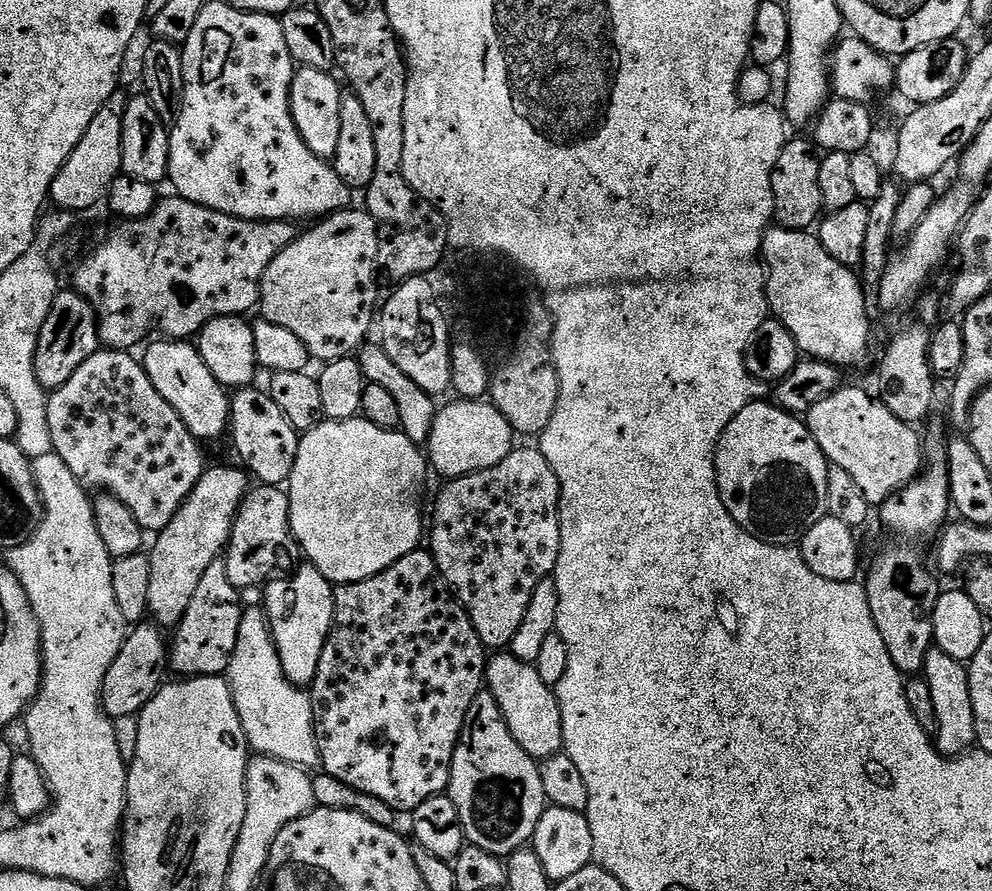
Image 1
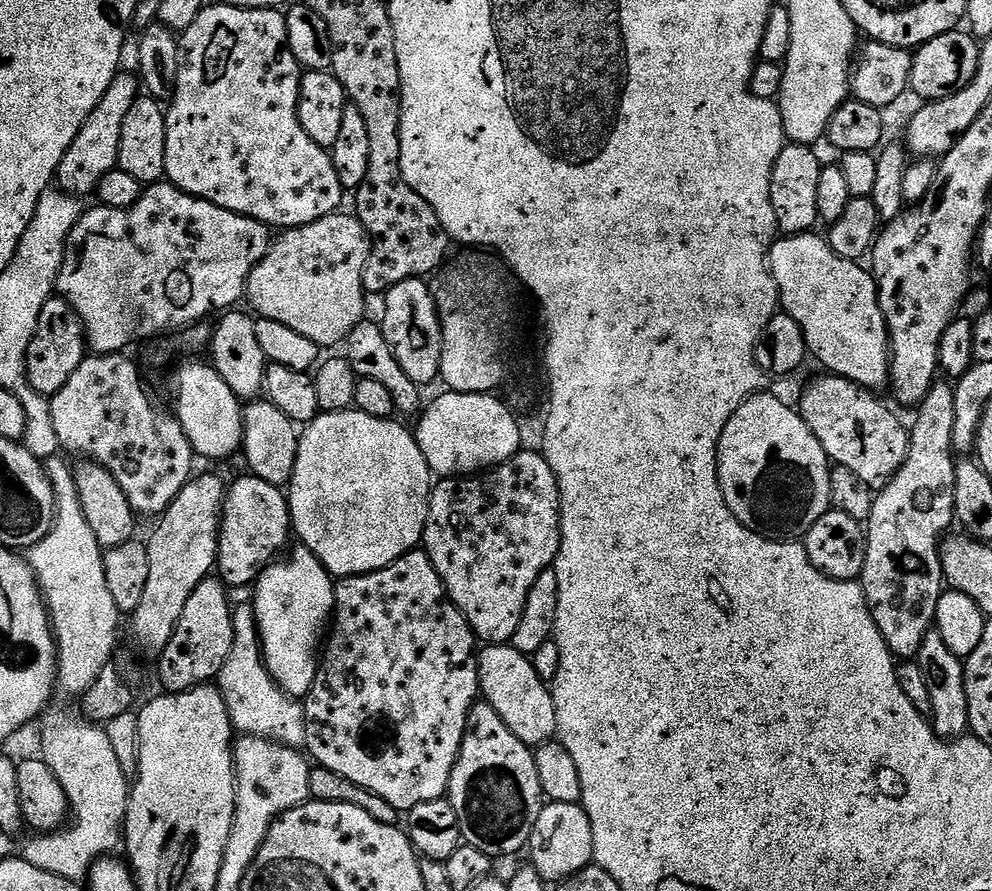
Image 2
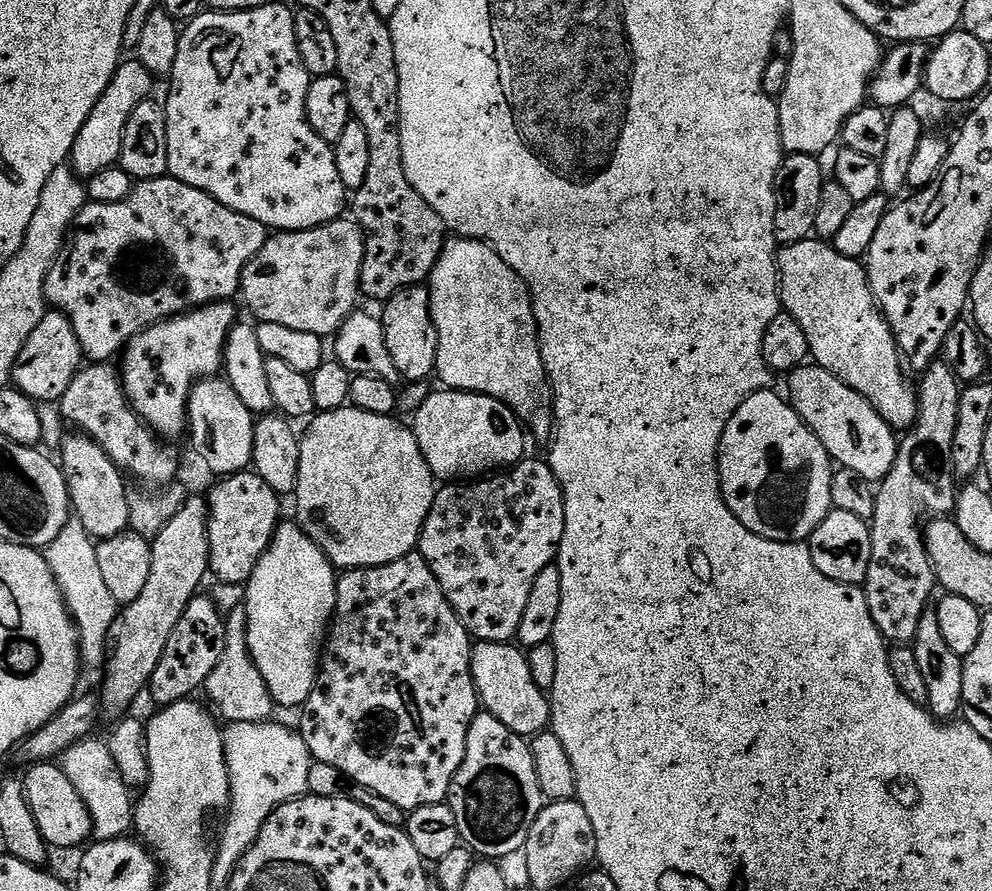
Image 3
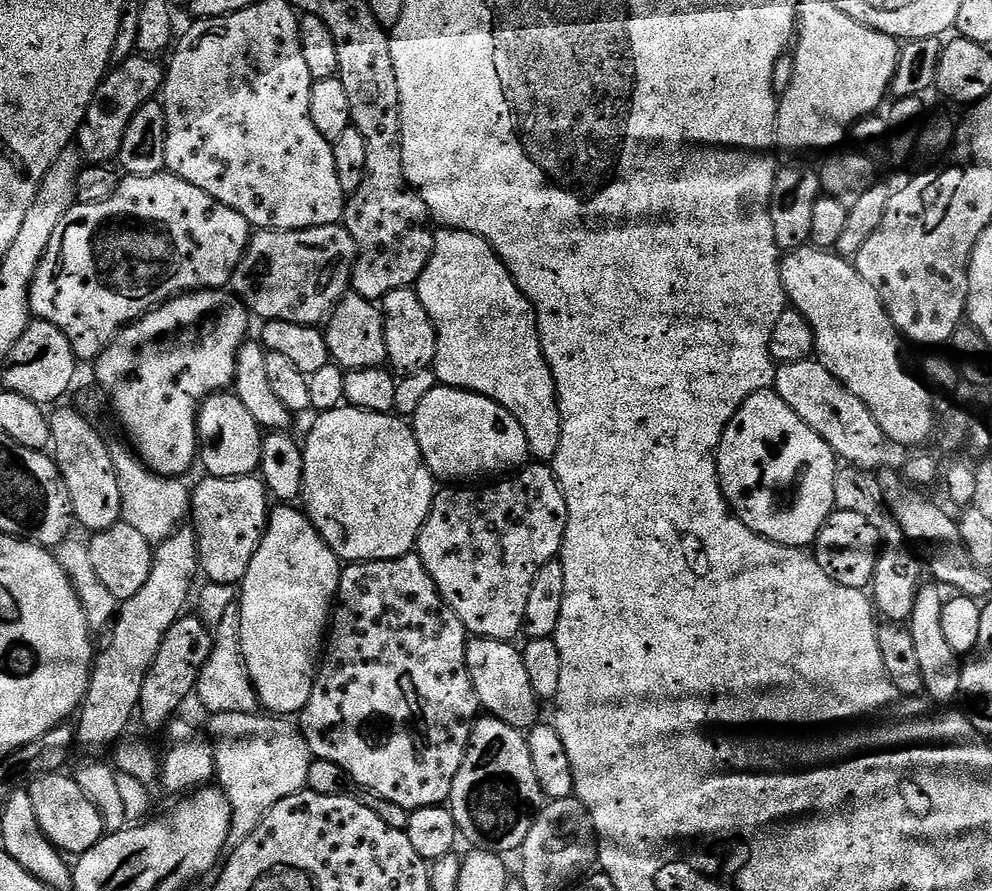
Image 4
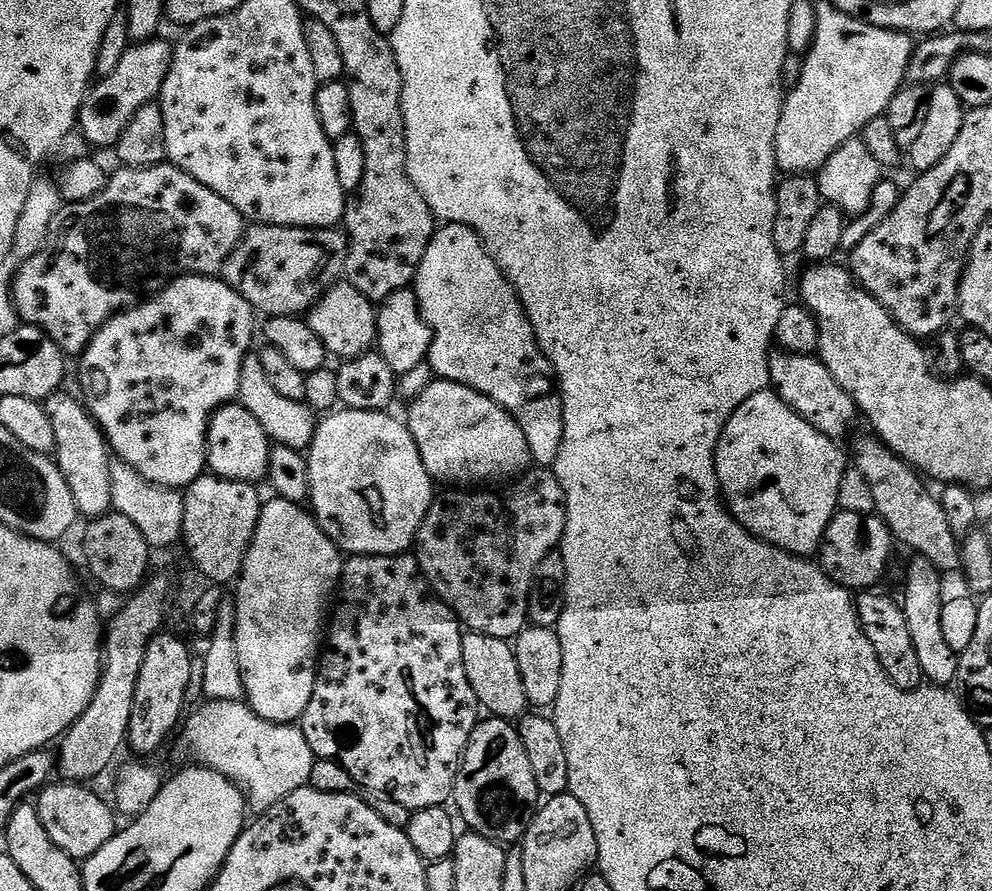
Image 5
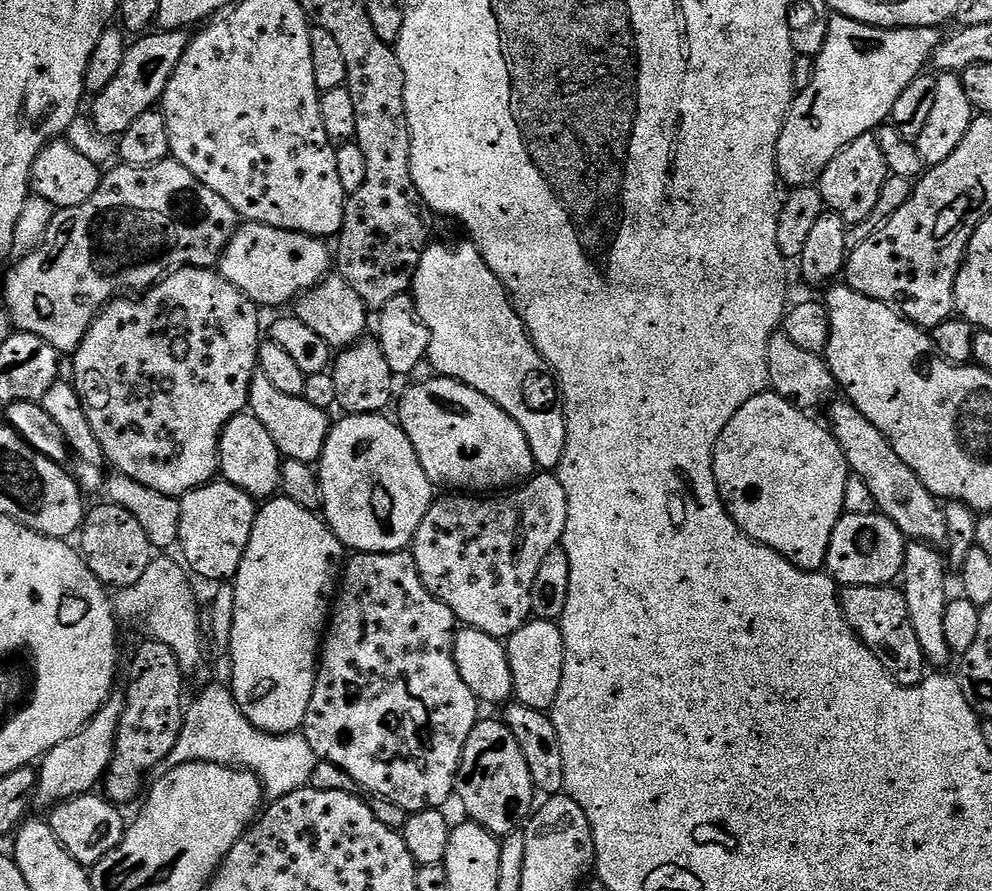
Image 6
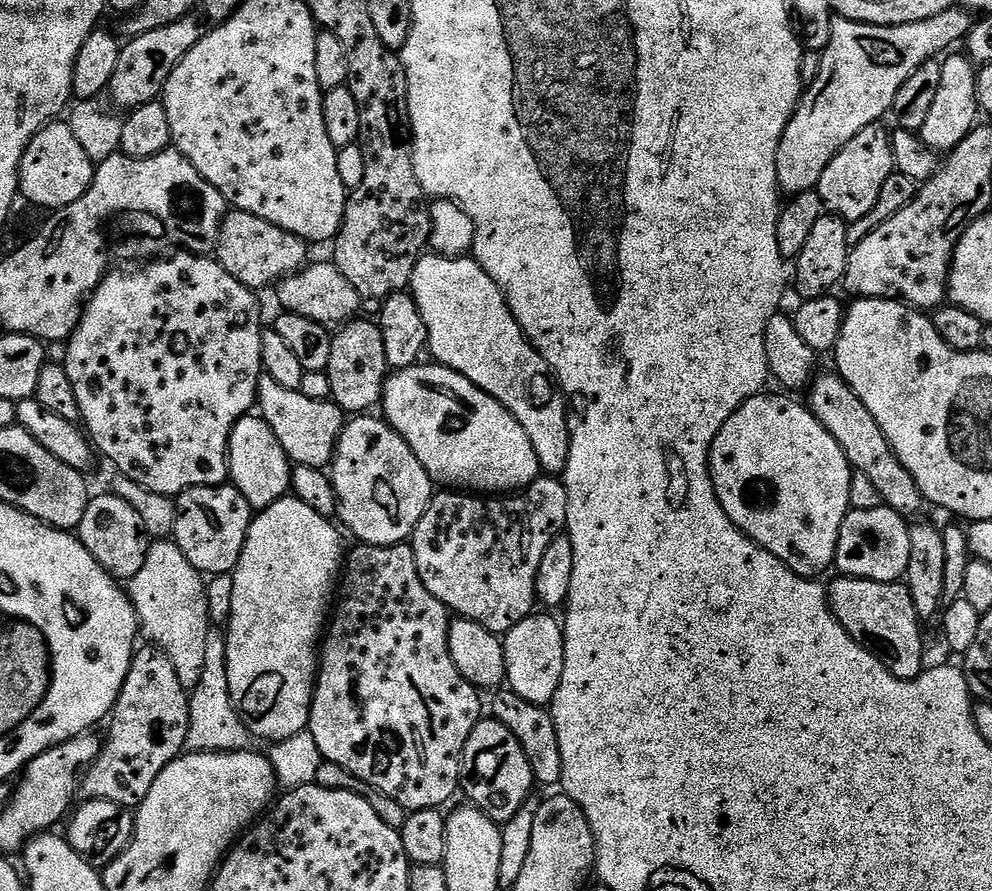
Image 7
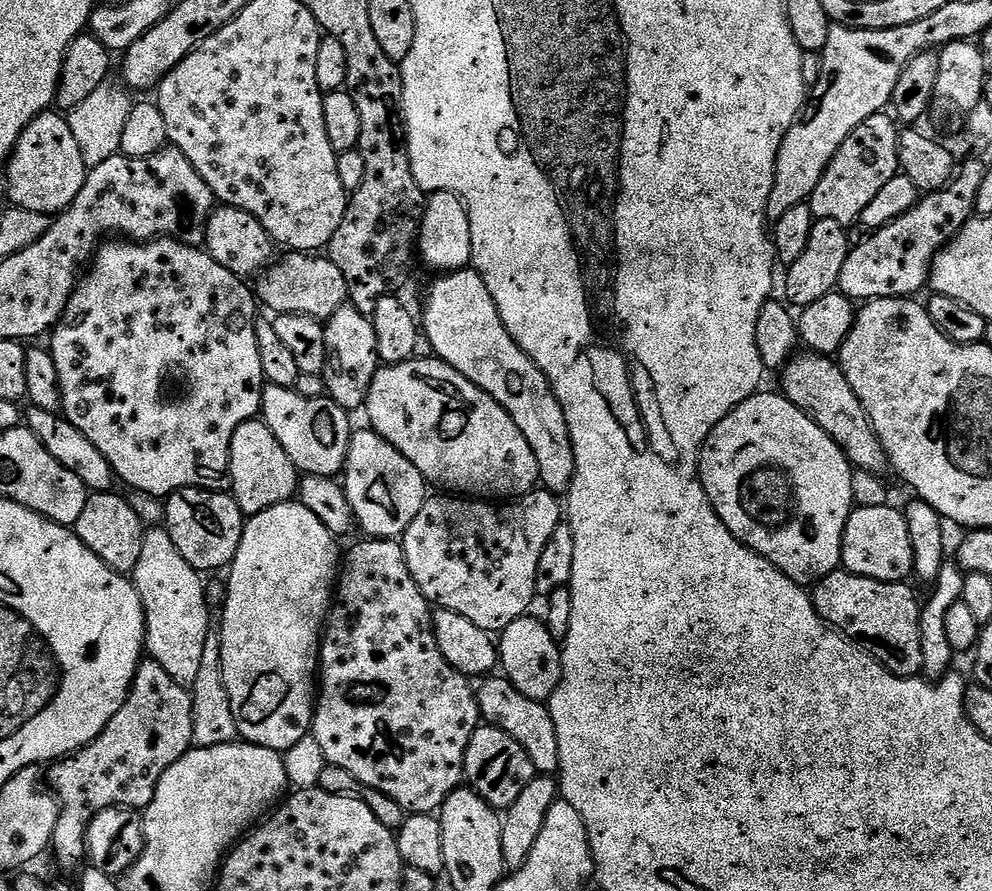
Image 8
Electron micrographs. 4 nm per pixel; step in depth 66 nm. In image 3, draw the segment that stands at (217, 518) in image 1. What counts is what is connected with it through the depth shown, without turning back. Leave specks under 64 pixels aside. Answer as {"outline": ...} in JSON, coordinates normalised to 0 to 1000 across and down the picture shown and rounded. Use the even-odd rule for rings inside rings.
{"outline":[[[191,556],[175,581],[151,609],[151,650],[135,676],[124,679],[115,709],[115,722],[103,750],[105,773],[100,773],[99,780],[104,798],[108,802],[110,799],[114,806],[124,805],[134,798],[133,789],[140,783],[141,776],[144,778],[148,773],[155,752],[159,752],[163,730],[167,730],[167,721],[171,721],[171,712],[175,703],[179,703],[179,694],[183,694],[190,677],[203,663],[202,654],[206,645],[211,645],[209,560],[205,556]]]}

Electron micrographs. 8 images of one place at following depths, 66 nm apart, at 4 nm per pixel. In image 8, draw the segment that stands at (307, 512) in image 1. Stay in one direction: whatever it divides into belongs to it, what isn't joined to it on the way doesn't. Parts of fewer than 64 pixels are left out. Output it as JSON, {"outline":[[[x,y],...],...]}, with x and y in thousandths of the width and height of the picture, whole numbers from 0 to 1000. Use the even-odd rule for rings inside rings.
{"outline":[[[374,483],[356,484],[345,531],[347,553],[361,593],[375,604],[403,604],[421,581],[429,560],[427,533],[389,492]]]}

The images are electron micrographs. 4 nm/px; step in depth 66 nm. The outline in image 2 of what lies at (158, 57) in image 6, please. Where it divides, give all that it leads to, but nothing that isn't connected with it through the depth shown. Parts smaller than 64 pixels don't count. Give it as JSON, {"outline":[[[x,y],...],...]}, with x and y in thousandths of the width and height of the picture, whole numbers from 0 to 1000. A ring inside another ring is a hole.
{"outline":[[[128,79],[118,81],[115,92],[111,92],[111,101],[103,105],[103,114],[91,123],[91,132],[79,146],[79,155],[71,159],[71,168],[67,168],[67,177],[56,192],[56,202],[61,215],[70,215],[73,220],[89,222],[96,217],[99,204],[107,200],[121,183],[121,160],[123,159],[123,137],[127,137],[127,128],[131,128],[131,119],[143,105],[143,94],[136,84]]]}

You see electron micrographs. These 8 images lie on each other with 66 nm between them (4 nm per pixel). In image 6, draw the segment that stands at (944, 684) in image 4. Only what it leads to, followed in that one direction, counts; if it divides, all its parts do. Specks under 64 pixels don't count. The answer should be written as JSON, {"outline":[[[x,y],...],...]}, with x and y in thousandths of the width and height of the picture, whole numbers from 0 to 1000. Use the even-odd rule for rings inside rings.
{"outline":[[[926,608],[916,609],[912,614],[909,663],[917,685],[917,703],[921,703],[921,712],[925,712],[925,725],[929,725],[931,740],[936,746],[952,745],[962,736],[954,721],[954,706],[950,703],[958,672],[955,641],[953,625],[945,614]]]}

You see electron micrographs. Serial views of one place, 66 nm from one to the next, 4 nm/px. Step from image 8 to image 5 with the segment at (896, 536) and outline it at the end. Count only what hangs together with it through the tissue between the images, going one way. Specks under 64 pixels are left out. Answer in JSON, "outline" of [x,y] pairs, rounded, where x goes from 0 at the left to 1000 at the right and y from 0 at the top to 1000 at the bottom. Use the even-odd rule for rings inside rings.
{"outline":[[[844,574],[827,611],[825,632],[843,655],[856,662],[879,662],[891,646],[899,629],[901,607],[898,595],[886,579]]]}

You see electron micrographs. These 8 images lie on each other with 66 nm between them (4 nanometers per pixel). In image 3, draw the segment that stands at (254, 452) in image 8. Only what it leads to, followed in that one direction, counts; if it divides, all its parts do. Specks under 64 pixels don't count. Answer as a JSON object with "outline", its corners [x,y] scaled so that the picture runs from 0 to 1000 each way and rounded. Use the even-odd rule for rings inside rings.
{"outline":[[[207,424],[199,428],[194,432],[194,440],[190,443],[190,478],[189,484],[194,485],[194,503],[200,511],[206,515],[206,521],[214,530],[219,530],[219,535],[225,536],[227,534],[237,534],[239,530],[245,530],[253,522],[254,511],[256,510],[256,483],[258,481],[258,471],[256,464],[244,452],[244,447],[240,447],[240,442],[236,442],[236,438],[230,432],[229,425],[226,424]]]}

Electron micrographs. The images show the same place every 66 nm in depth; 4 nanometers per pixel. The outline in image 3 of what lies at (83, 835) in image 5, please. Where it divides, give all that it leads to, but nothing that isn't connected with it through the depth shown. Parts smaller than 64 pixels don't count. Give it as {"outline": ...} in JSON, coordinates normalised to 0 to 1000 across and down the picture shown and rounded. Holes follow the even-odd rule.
{"outline":[[[49,855],[32,857],[29,863],[29,866],[22,871],[24,890],[30,905],[30,914],[34,914],[34,923],[38,923],[38,932],[45,947],[53,953],[77,952],[85,946],[88,948],[95,938],[93,915],[87,900],[83,900],[83,891],[75,887],[75,878],[67,873],[64,861],[59,856]]]}

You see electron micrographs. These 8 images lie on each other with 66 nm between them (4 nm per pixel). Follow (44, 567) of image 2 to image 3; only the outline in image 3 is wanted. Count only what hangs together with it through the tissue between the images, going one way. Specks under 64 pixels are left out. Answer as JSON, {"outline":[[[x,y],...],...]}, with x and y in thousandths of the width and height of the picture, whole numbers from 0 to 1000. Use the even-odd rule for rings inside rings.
{"outline":[[[71,586],[65,591],[63,599],[58,599],[58,604],[48,611],[46,627],[60,666],[65,668],[65,677],[69,680],[69,688],[73,690],[73,699],[77,703],[82,742],[86,746],[104,746],[111,727],[111,713],[115,707],[114,701],[109,701],[109,696],[118,695],[119,679],[107,662],[107,652],[99,636],[97,611],[82,588]]]}

